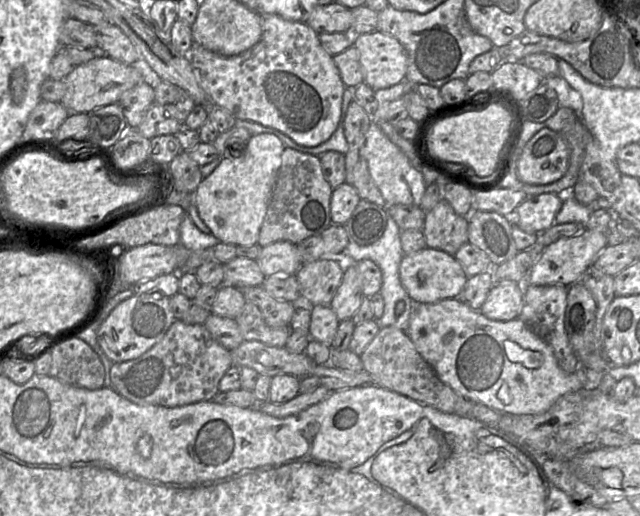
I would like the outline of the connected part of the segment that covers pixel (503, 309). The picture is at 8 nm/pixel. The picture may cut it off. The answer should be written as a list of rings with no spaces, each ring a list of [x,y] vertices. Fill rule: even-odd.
[[[514,281],[496,282],[480,311],[494,321],[517,319],[522,311],[525,283]]]

